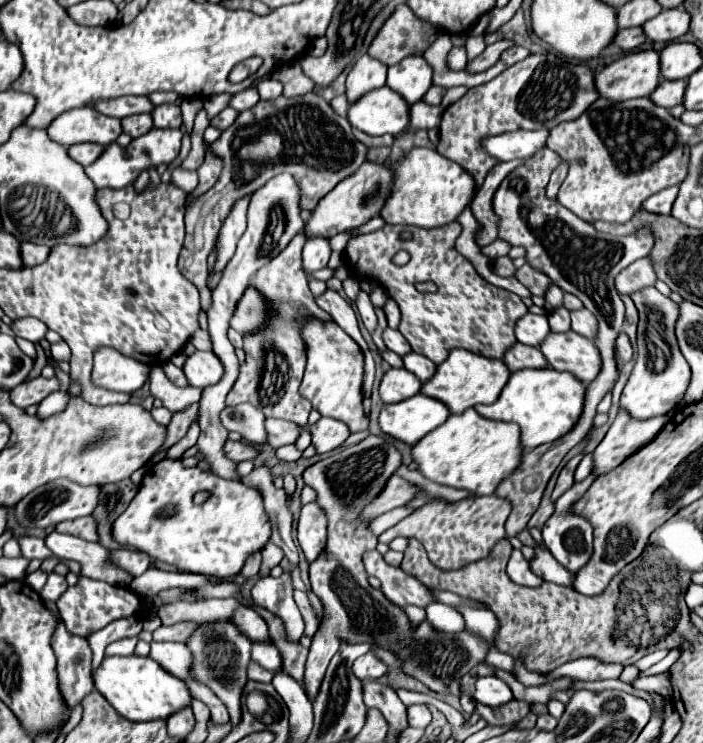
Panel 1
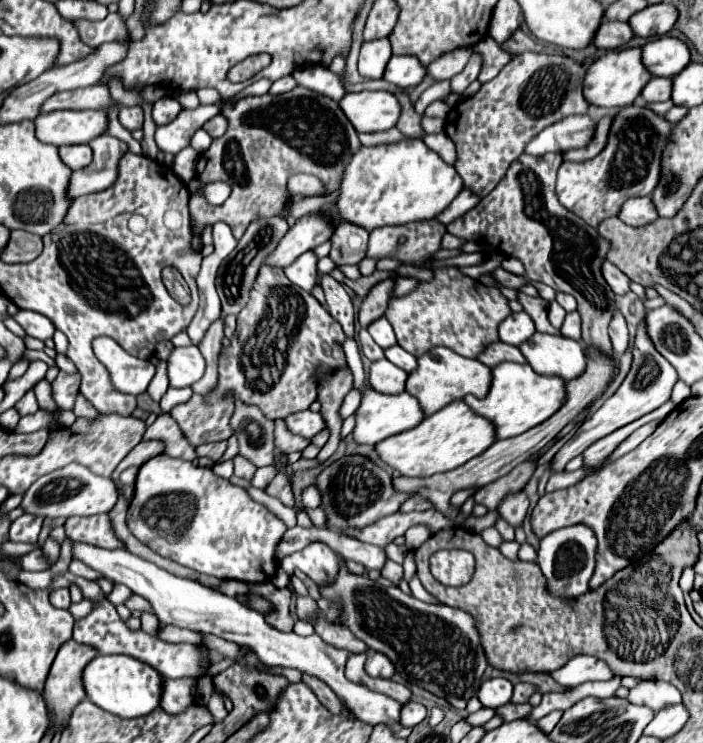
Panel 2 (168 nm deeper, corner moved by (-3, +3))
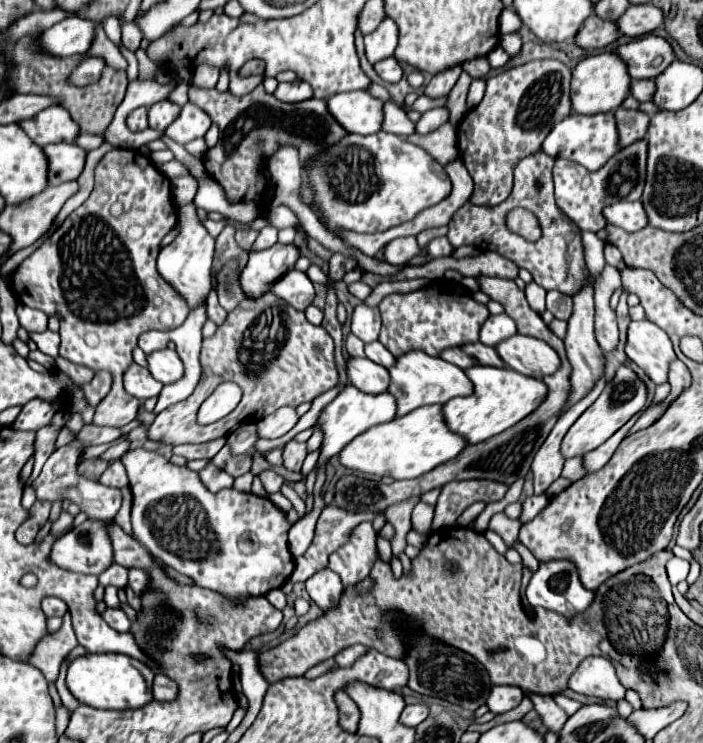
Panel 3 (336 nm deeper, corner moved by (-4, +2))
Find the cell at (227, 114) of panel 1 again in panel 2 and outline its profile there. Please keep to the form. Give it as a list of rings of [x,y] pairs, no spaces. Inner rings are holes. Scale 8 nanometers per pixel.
[[[216,115],[204,123],[204,131],[212,137],[222,137],[222,133],[226,133],[226,127],[228,127],[228,119],[224,115]]]

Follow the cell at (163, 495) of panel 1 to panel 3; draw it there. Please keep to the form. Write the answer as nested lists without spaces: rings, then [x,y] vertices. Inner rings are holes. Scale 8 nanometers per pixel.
[[[129,448],[119,460],[127,468],[129,488],[133,492],[133,536],[163,564],[191,578],[195,586],[215,590],[217,594],[231,600],[265,596],[269,590],[281,588],[289,580],[295,568],[295,560],[287,544],[287,532],[291,528],[291,522],[287,514],[279,510],[269,498],[237,492],[235,488],[211,494],[199,482],[197,472],[185,466],[175,466],[157,452],[149,452],[143,448]]]

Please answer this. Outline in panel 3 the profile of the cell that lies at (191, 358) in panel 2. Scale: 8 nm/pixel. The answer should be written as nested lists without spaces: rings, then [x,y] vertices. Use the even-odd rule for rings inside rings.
[[[165,348],[147,354],[147,370],[161,384],[171,384],[181,378],[183,364],[179,364],[179,356],[175,354],[175,350]]]

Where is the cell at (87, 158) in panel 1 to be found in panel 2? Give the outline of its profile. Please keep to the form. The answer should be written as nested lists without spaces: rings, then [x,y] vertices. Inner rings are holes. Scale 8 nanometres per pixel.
[[[68,145],[68,147],[60,147],[58,151],[60,151],[62,161],[72,171],[90,165],[90,161],[92,161],[92,149],[90,149],[90,145]]]

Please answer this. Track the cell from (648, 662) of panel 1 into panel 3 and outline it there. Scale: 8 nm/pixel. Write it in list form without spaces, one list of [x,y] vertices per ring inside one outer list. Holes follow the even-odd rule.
[[[557,692],[553,698],[555,698],[555,702],[557,702],[557,704],[559,704],[559,706],[569,714],[569,716],[571,716],[575,710],[579,710],[579,708],[581,708],[581,704],[579,704],[577,700],[573,700],[573,698],[565,696],[563,692]]]

